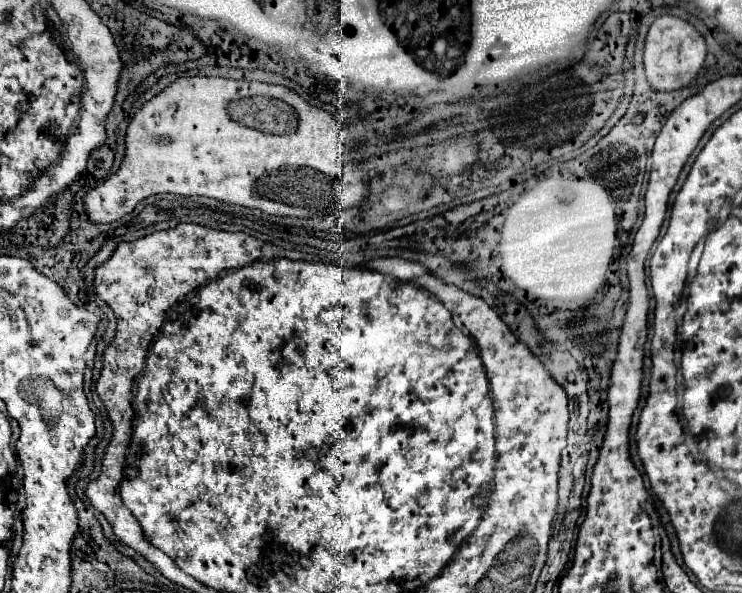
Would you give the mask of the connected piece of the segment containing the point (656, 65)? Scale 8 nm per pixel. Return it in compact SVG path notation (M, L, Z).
M664 15L650 25L644 49L644 69L648 81L658 91L676 91L686 87L700 71L704 57L706 57L704 37L688 21Z

